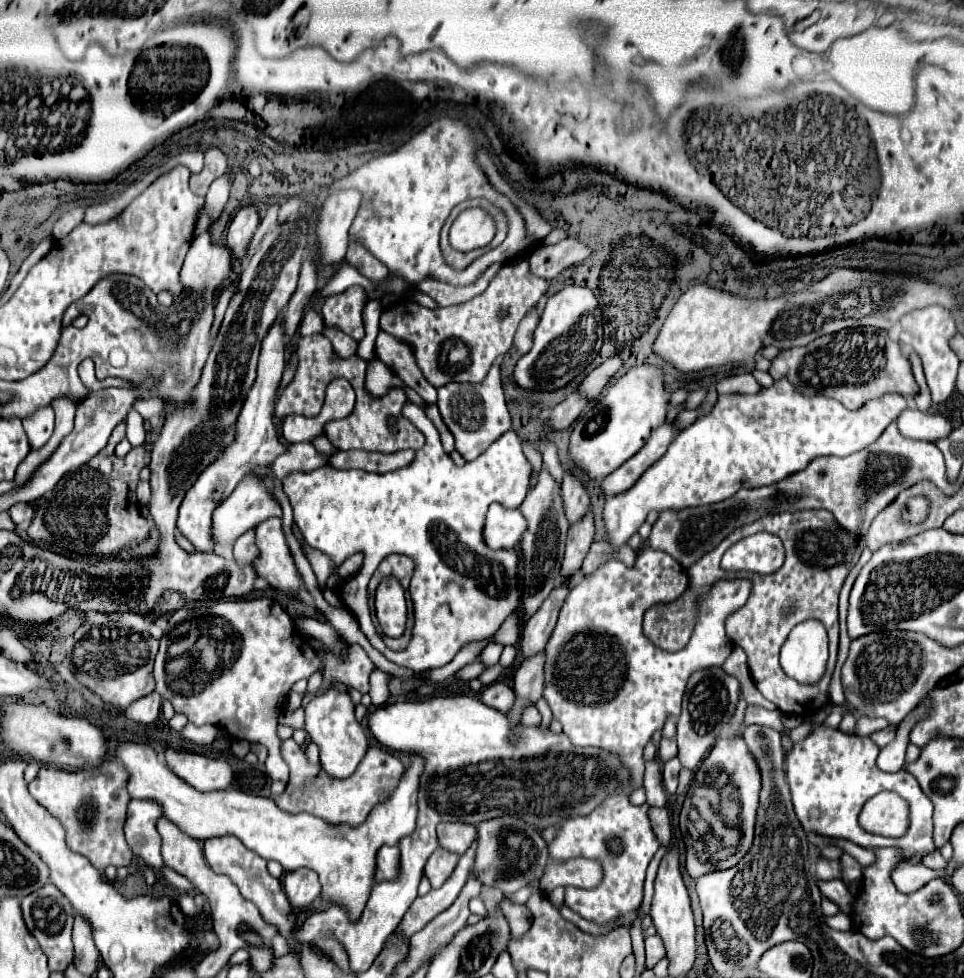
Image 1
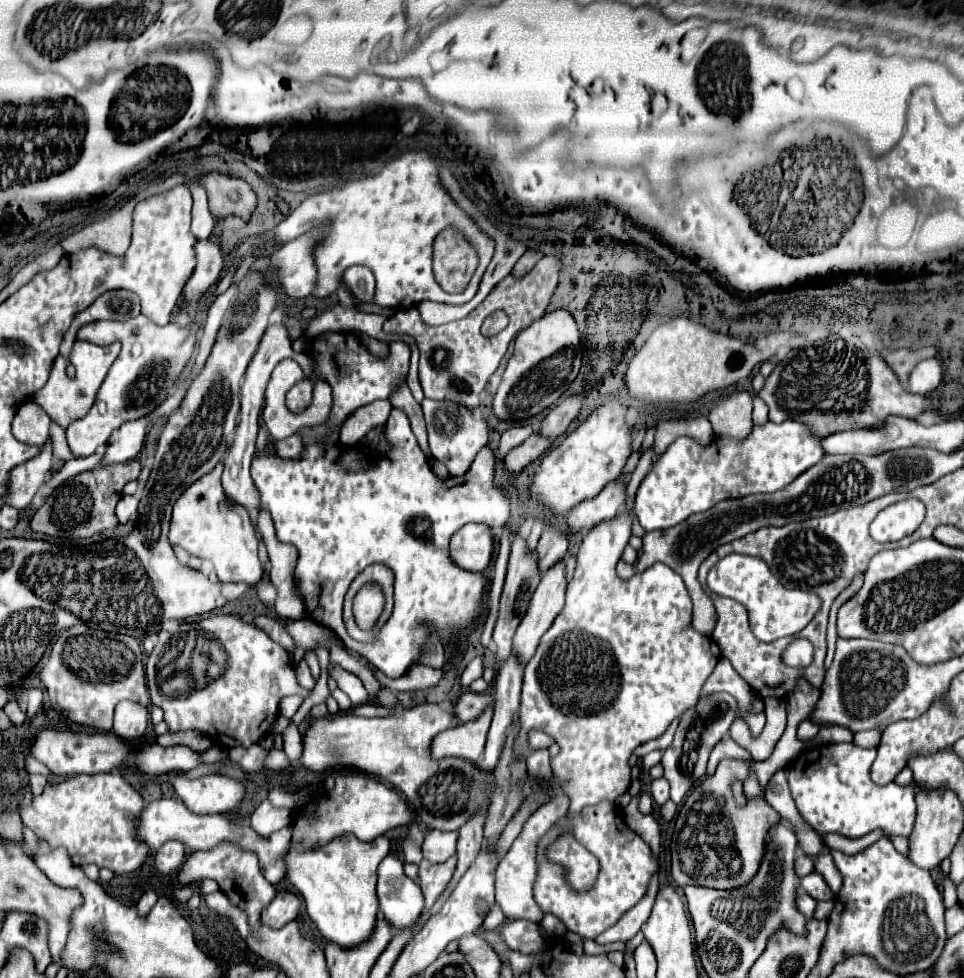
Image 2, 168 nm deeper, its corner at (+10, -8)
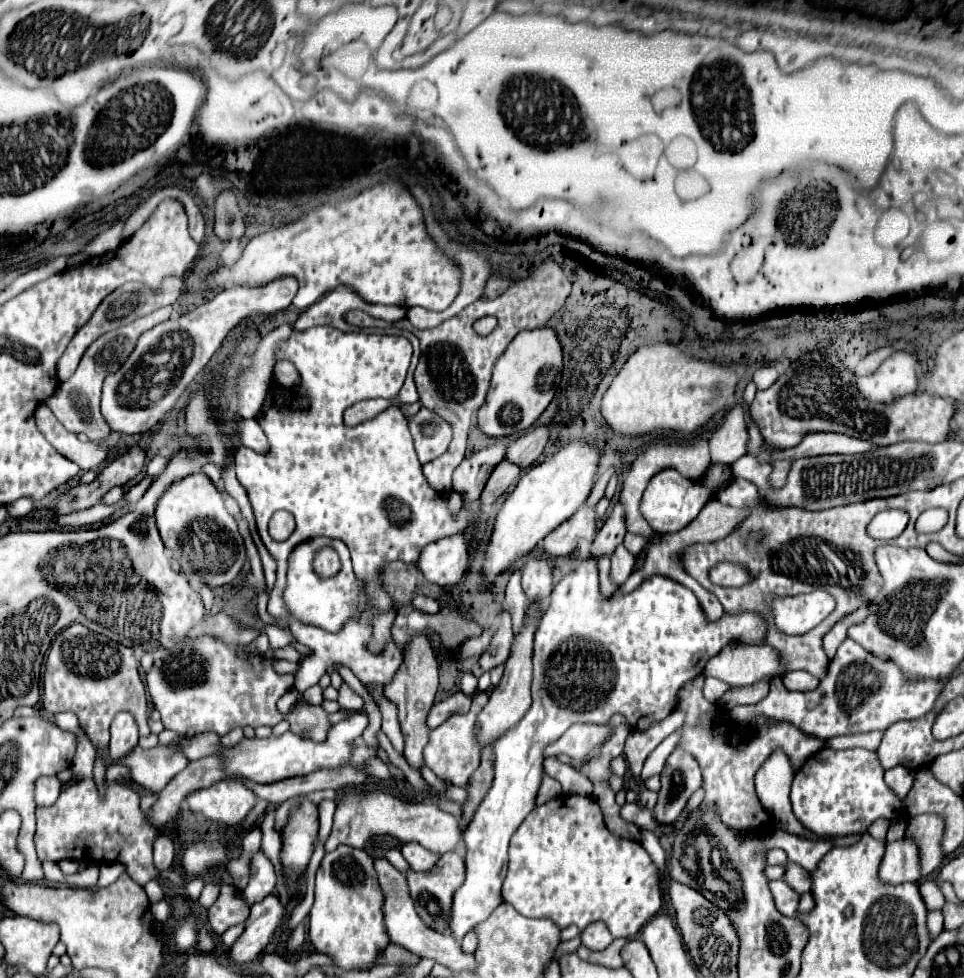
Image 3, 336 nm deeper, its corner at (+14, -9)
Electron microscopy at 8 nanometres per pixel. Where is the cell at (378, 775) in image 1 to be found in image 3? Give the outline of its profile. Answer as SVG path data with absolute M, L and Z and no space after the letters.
M346 791L338 799L332 833L324 841L324 849L326 853L334 851L338 845L350 845L362 849L366 841L376 835L392 835L404 843L416 841L428 851L440 855L446 851L454 851L462 839L458 819L442 811L436 803L406 803L384 791Z

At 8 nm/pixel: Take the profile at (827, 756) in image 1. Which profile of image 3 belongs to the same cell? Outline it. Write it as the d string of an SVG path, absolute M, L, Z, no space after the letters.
M820 749L794 775L790 801L794 815L816 835L850 835L866 831L876 819L894 819L902 813L902 799L884 783L884 771L874 751Z

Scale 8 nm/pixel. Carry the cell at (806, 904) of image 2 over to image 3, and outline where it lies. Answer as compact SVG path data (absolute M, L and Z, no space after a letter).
M770 881L770 891L774 895L774 903L778 907L780 913L788 915L788 917L794 917L796 909L798 909L798 901L800 901L800 895L784 881Z

